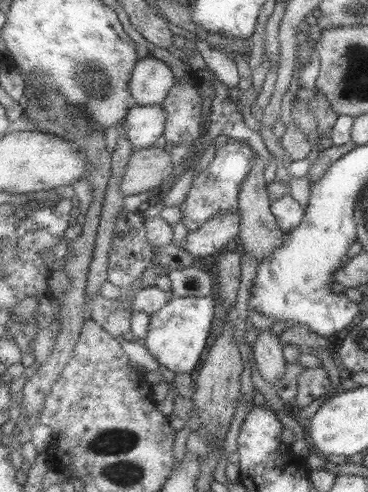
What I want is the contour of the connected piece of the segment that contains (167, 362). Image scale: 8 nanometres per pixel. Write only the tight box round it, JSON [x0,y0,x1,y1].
[144,296,217,374]

